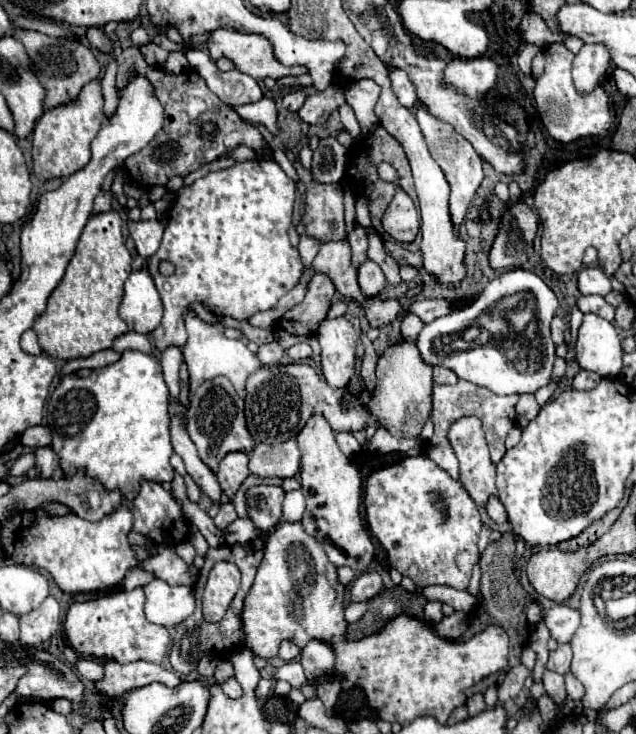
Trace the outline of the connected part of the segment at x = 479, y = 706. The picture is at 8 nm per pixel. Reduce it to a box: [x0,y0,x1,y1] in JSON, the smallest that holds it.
[467,694,485,716]

